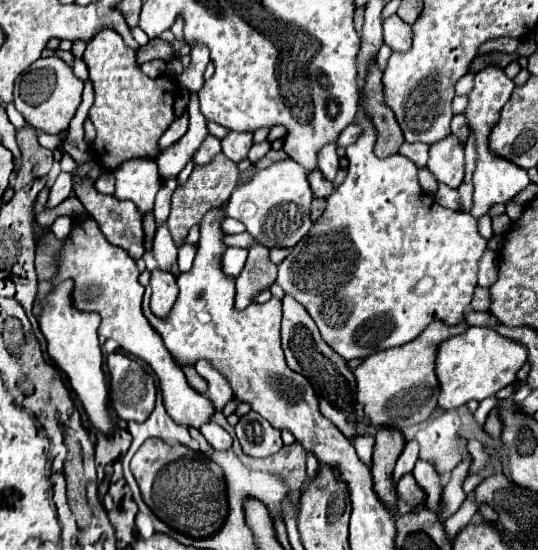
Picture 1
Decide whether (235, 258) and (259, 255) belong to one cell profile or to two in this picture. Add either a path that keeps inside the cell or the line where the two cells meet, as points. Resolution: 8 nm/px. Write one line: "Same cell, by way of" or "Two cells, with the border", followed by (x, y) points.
Two cells, with the border (236, 279), (239, 277), (239, 274), (242, 273), (243, 268), (245, 267), (248, 258), (248, 249)

